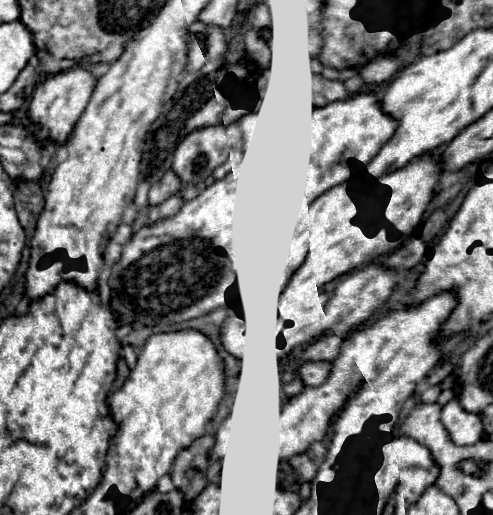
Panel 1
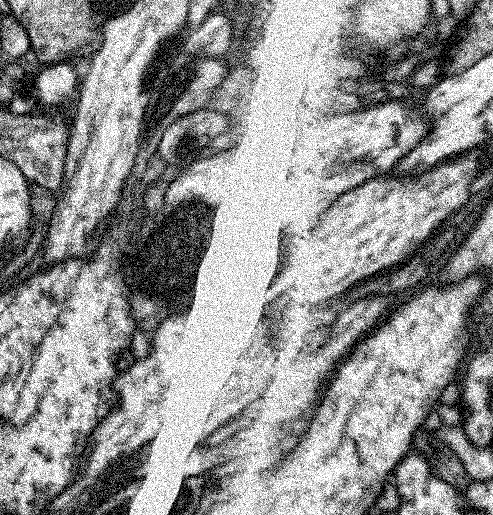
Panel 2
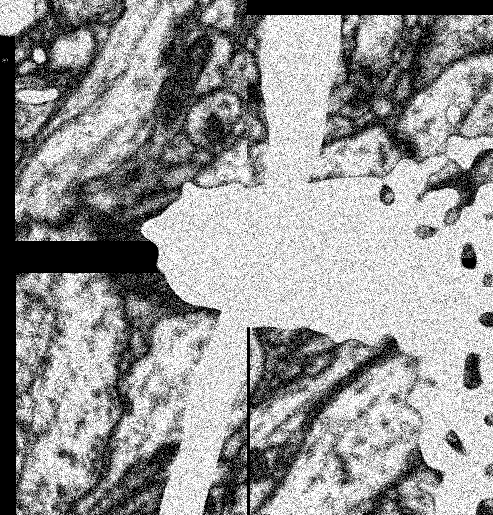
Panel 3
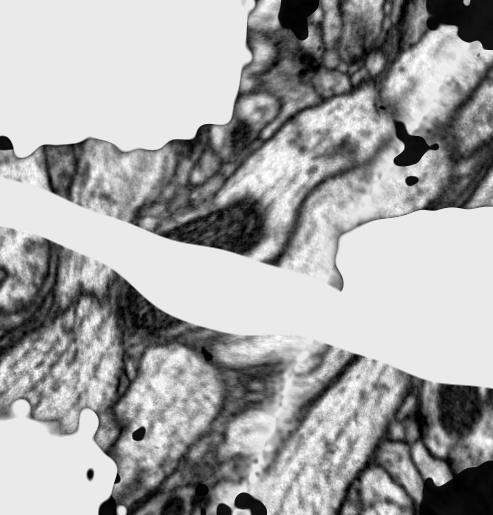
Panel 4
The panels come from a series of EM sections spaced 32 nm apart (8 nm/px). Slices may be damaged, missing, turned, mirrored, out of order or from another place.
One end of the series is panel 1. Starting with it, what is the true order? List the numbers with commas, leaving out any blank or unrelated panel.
1, 4, 3, 2

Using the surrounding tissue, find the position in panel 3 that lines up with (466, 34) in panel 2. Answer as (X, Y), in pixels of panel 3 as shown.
(430, 40)

